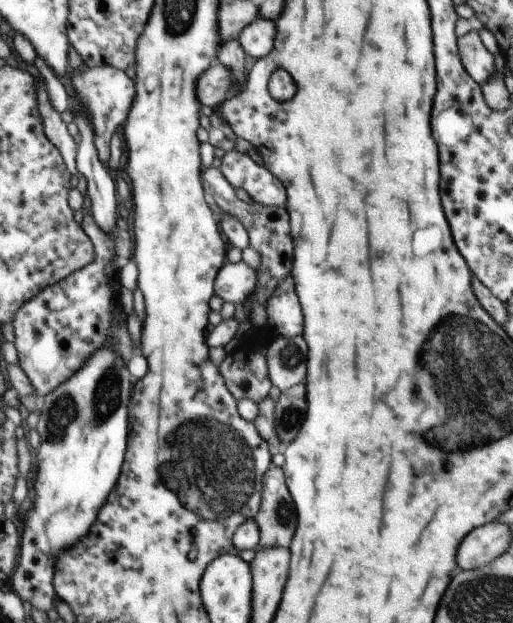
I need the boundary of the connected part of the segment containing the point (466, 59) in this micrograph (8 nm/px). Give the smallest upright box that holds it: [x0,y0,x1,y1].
[458,31,495,85]

